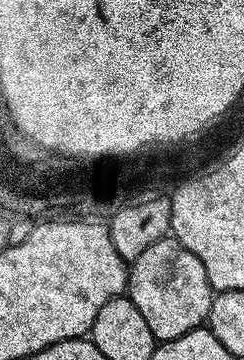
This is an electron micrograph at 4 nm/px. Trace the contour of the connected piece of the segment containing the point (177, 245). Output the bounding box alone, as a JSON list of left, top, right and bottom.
[126,237,214,343]

